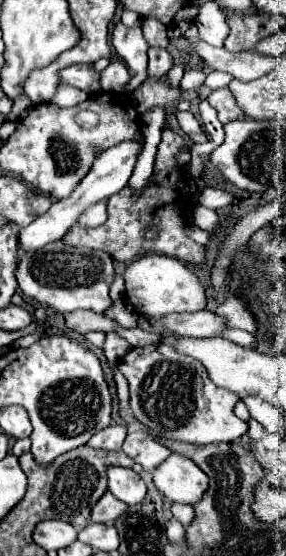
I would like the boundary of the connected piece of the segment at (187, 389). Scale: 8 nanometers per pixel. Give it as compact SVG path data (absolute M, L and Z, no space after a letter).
M169 342L131 348L119 360L119 370L129 382L131 410L135 418L161 438L211 444L233 442L247 432L247 422L233 414L239 396L215 386L199 360L181 354Z

